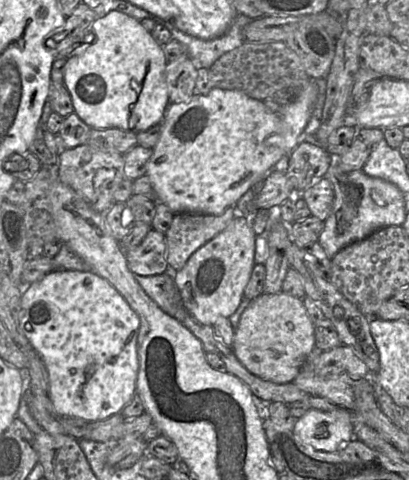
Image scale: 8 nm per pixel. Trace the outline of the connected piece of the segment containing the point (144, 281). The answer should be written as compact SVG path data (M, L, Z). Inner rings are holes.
M168 270L160 275L142 276L134 274L134 278L144 292L169 316L183 325L186 311L182 308L179 291L173 281L176 271Z

